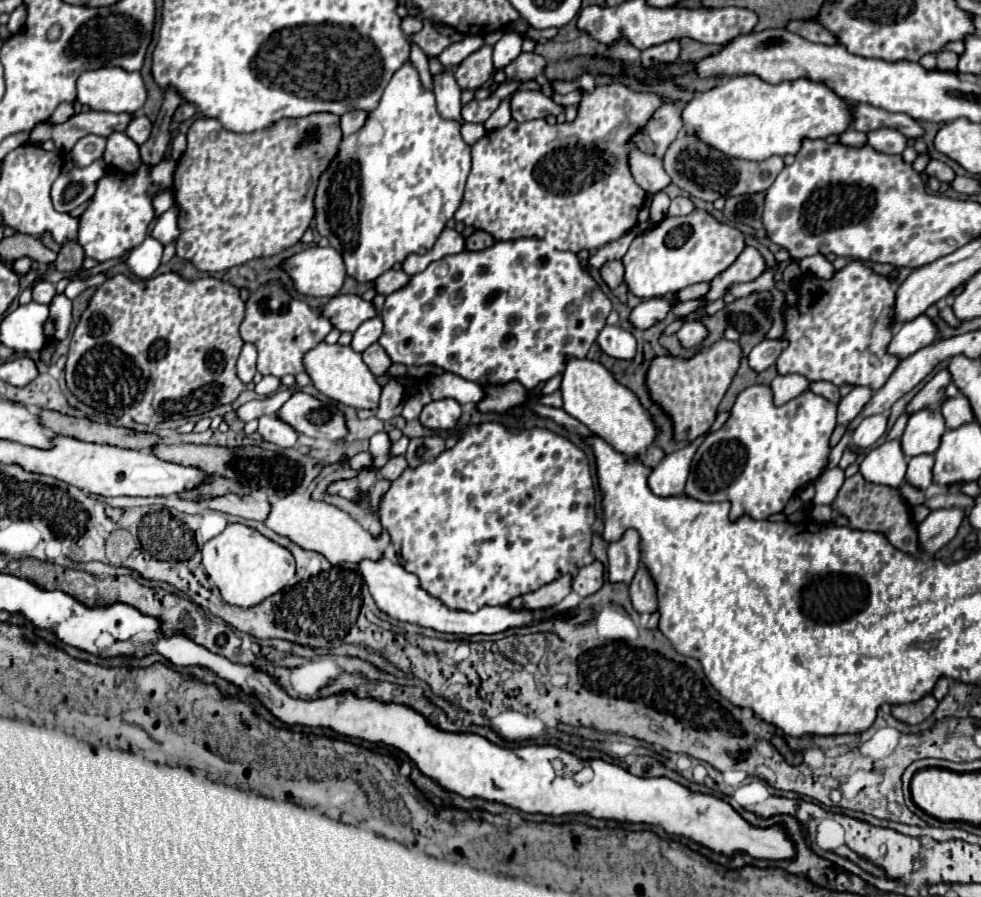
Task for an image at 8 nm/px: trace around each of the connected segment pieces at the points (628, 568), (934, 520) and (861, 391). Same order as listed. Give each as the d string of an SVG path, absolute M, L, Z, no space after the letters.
M627 530L621 540L609 544L607 556L609 556L609 582L629 584L639 568L639 534L635 530Z
M941 508L933 510L917 526L917 546L923 556L933 556L941 546L945 546L957 532L965 516L963 508Z
M857 386L853 388L845 398L841 398L841 402L837 404L837 422L839 424L849 424L859 412L861 408L869 402L871 390L865 386Z

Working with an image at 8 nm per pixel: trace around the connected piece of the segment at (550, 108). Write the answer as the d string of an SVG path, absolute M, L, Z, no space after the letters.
M527 90L527 92L513 94L511 112L513 112L513 120L525 122L525 120L533 120L533 118L547 118L549 114L559 116L563 112L563 106L555 104L553 98L549 98L541 92Z

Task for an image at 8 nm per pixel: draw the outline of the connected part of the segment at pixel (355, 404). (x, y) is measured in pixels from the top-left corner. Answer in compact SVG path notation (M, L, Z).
M317 344L317 348L309 350L305 354L305 372L311 376L313 386L325 394L327 398L351 406L351 408L367 408L367 410L377 410L379 398L381 398L381 386L375 380L373 372L369 366L363 362L359 352L353 352L351 346L341 346L341 344Z

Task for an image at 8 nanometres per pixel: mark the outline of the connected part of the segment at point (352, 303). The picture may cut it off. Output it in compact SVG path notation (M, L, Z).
M351 294L333 296L325 306L319 308L319 312L321 316L329 318L333 328L337 328L339 332L355 332L361 322L377 314L371 302L365 302L363 298Z

